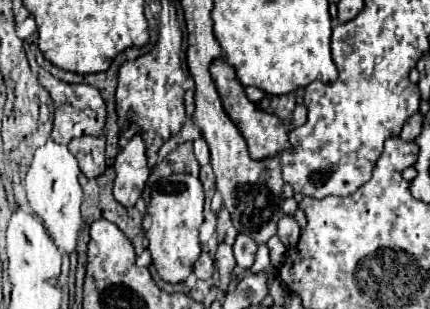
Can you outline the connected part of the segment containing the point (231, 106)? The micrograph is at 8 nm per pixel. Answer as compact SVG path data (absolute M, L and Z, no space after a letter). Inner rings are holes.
M215 59L213 65L211 65L211 75L213 75L213 81L217 85L217 91L221 95L221 101L223 101L223 107L225 107L227 115L233 119L233 123L239 127L243 139L247 141L251 159L263 161L267 157L275 157L275 155L291 149L291 143L289 143L289 137L287 137L287 129L283 127L281 119L277 119L271 113L265 113L265 111L257 109L257 105L247 99L247 95L243 91L243 85L235 77L235 71L233 71L231 65L227 65L223 59Z

